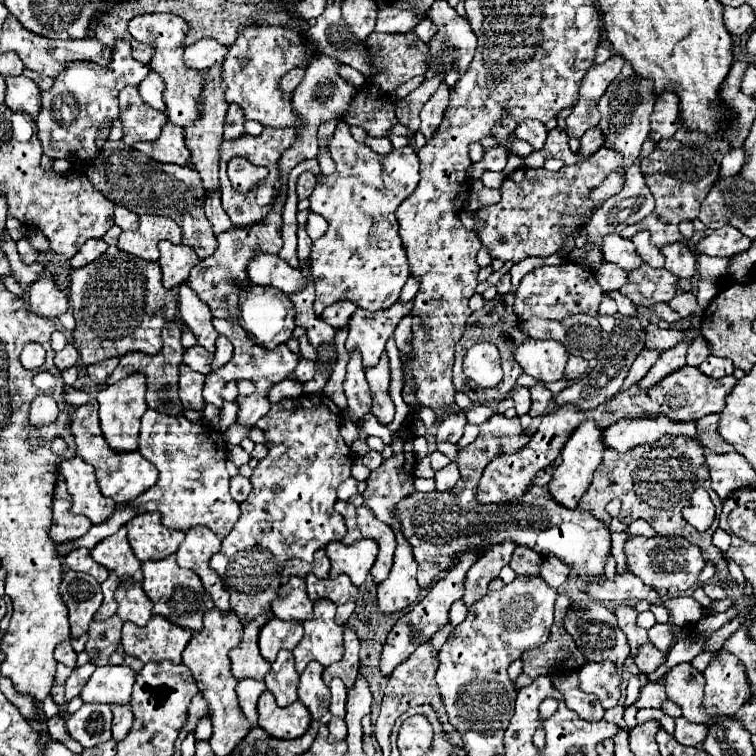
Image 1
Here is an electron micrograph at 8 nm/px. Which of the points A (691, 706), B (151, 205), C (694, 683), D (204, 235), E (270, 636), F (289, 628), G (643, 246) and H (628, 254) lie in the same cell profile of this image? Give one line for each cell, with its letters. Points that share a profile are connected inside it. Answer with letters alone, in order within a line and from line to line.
A C
B D
E F
G
H

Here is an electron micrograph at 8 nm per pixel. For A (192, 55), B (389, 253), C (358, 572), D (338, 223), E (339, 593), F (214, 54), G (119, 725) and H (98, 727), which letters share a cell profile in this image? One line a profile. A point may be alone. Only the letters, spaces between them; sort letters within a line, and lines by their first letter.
A F
B D
C
E
G
H

